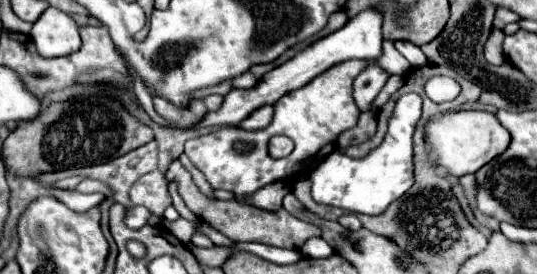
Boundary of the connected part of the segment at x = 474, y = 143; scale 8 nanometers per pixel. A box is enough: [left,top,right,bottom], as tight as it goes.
[425,111,511,177]

